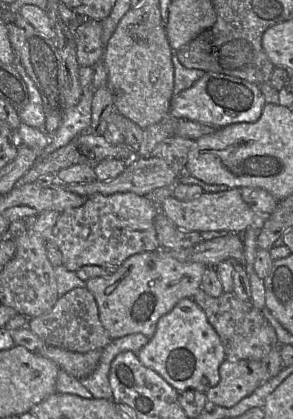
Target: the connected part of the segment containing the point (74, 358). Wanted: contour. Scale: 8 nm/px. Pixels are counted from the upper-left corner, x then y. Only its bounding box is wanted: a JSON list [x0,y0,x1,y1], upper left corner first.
[37,344,102,379]

